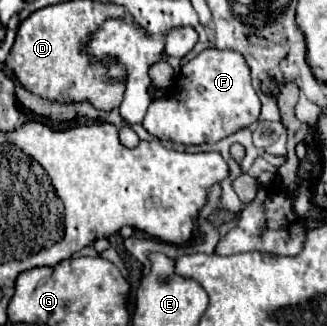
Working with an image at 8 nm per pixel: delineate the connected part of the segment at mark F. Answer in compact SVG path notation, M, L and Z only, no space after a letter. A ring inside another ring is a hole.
M203 50L181 68L175 86L177 90L171 96L151 102L143 120L145 130L159 140L171 140L183 146L215 144L251 126L261 114L261 102L251 86L245 56L233 50Z

